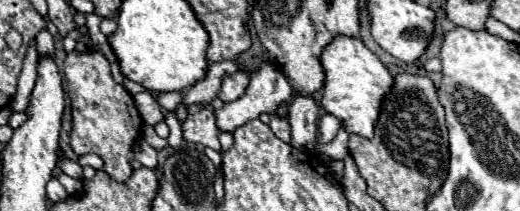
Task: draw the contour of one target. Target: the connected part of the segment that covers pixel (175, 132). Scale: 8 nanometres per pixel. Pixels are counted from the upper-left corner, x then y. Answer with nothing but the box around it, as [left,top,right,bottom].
[164,112,183,150]

